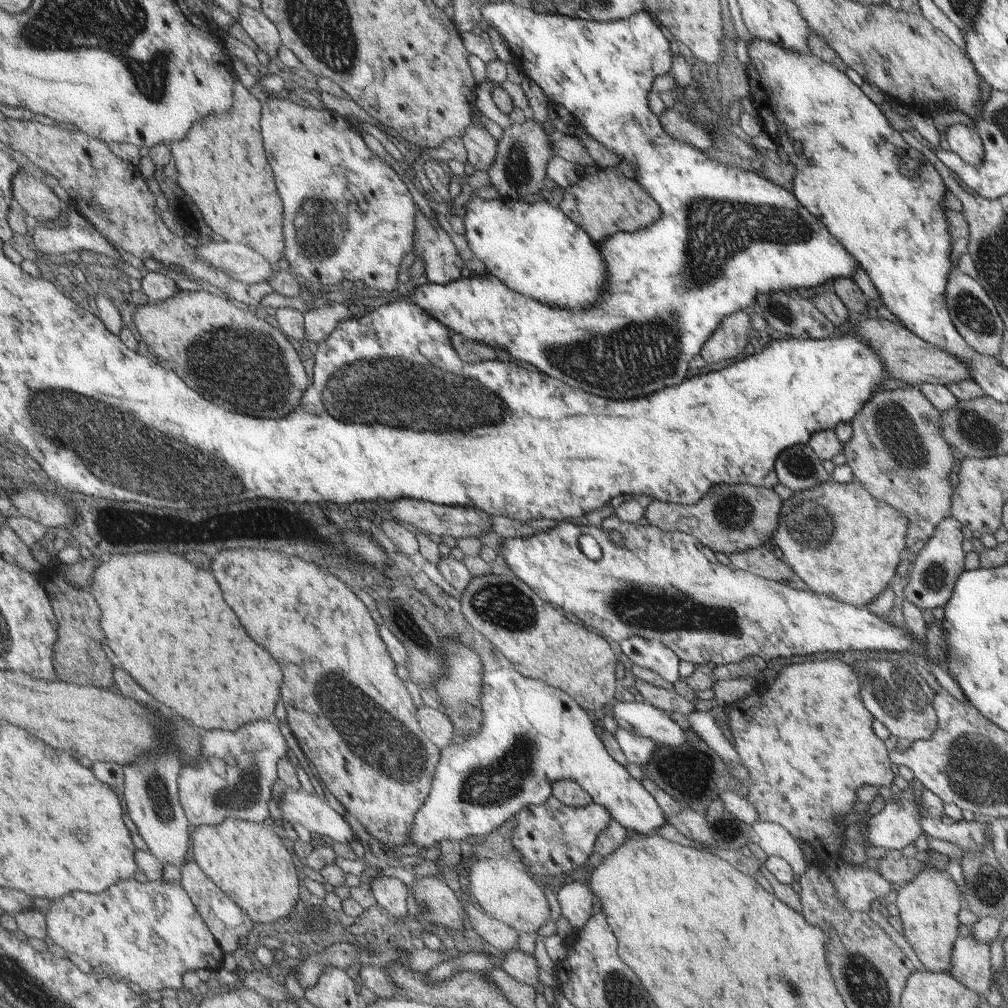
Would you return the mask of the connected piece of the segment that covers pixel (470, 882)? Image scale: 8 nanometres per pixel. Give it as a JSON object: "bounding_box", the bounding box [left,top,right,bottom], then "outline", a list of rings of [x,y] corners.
{"bounding_box":[463,854,549,935],"outline":[[[502,854],[472,860],[468,877],[463,884],[465,895],[476,902],[489,916],[510,926],[518,935],[533,934],[549,920],[549,906],[545,902],[541,888],[523,870],[517,870]]]}

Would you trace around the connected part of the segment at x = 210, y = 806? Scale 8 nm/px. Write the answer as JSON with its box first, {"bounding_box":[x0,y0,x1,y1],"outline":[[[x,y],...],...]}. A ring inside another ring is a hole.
{"bounding_box":[178,720,290,828],"outline":[[[275,720],[247,724],[237,732],[213,730],[203,734],[204,756],[199,765],[185,765],[178,785],[180,801],[192,828],[217,826],[228,818],[263,823],[269,818],[269,800],[280,776],[277,766],[290,746]]]}

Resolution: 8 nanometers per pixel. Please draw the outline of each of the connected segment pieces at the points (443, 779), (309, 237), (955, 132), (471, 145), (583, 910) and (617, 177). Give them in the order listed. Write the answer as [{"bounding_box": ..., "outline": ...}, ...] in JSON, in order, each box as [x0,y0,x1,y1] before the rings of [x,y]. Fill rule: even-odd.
[{"bounding_box":[407,666,668,850],"outline":[[[494,666],[491,670],[484,673],[482,678],[482,695],[480,698],[481,714],[485,717],[478,731],[468,739],[455,740],[448,744],[440,751],[438,767],[435,768],[435,776],[433,787],[430,788],[429,798],[427,798],[425,805],[417,812],[413,822],[413,831],[407,843],[415,844],[418,850],[429,848],[430,846],[438,847],[438,842],[441,840],[455,840],[461,842],[473,836],[486,836],[491,833],[494,828],[502,825],[507,819],[511,818],[522,810],[523,807],[530,805],[538,805],[545,802],[551,794],[553,794],[553,784],[559,782],[561,779],[569,779],[577,782],[584,790],[590,793],[592,802],[596,805],[602,806],[608,813],[611,819],[617,821],[629,834],[635,835],[651,835],[656,834],[655,830],[661,828],[668,819],[665,818],[663,811],[655,802],[655,799],[643,788],[643,785],[633,779],[625,767],[615,761],[613,757],[603,748],[602,740],[597,738],[595,726],[591,724],[589,716],[581,710],[581,707],[574,701],[566,692],[552,687],[550,684],[545,684],[543,681],[537,679],[530,679],[529,677],[521,676],[518,672],[512,669],[502,669]]]},{"bounding_box":[262,94,413,292],"outline":[[[284,94],[270,96],[265,102],[263,109],[262,128],[263,136],[265,136],[265,144],[267,144],[267,156],[271,156],[271,166],[275,168],[275,180],[279,184],[279,192],[283,196],[285,209],[285,231],[286,231],[286,252],[285,263],[292,272],[303,278],[307,278],[309,282],[321,282],[321,284],[341,284],[343,280],[353,282],[353,280],[361,280],[367,288],[375,290],[375,292],[391,292],[397,286],[397,274],[399,274],[399,266],[403,256],[412,250],[411,232],[413,232],[413,200],[409,190],[405,188],[405,184],[399,180],[399,176],[387,166],[383,164],[377,156],[373,156],[369,152],[369,148],[363,144],[363,140],[353,132],[353,127],[349,126],[344,116],[323,108],[318,110],[315,108],[299,106],[295,104],[291,98]]]},{"bounding_box":[945,124,984,165],"outline":[[[962,124],[951,125],[947,128],[945,142],[949,151],[955,153],[967,164],[980,165],[984,159],[982,139],[973,130]]]},{"bounding_box":[461,125,498,171],"outline":[[[468,125],[461,137],[466,150],[466,161],[473,171],[489,171],[497,154],[498,141],[495,140],[486,129]]]},{"bounding_box":[554,881,593,931],"outline":[[[585,881],[562,885],[556,890],[554,896],[560,906],[561,915],[575,931],[580,929],[593,914],[591,911],[593,896]]]},{"bounding_box":[557,167,662,243],"outline":[[[598,167],[592,173],[579,174],[579,180],[573,186],[562,190],[562,197],[557,208],[567,216],[575,216],[575,220],[579,220],[579,224],[583,224],[583,228],[587,228],[587,232],[591,232],[591,236],[595,236],[595,240],[599,240],[599,243],[611,235],[632,233],[648,227],[662,216],[662,209],[650,197],[650,193],[637,180],[623,177],[614,167]]]}]

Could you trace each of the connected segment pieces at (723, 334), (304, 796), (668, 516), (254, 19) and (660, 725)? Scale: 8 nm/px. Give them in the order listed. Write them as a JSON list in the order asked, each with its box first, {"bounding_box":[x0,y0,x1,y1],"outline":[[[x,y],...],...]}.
[{"bounding_box":[701,311,750,364],"outline":[[[745,311],[727,315],[702,344],[701,358],[706,364],[717,364],[731,360],[743,352],[746,345],[747,331],[750,329],[750,318]]]},{"bounding_box":[280,788,356,844],"outline":[[[285,788],[280,809],[283,821],[304,824],[311,832],[329,836],[333,842],[349,844],[356,838],[347,820],[308,788]]]},{"bounding_box":[644,484,781,555],"outline":[[[753,484],[739,486],[715,486],[694,505],[676,505],[653,499],[645,508],[644,516],[649,525],[672,533],[680,531],[695,537],[712,552],[730,555],[761,547],[771,542],[781,517],[781,502],[773,489]]]},{"bounding_box":[239,2,282,58],"outline":[[[242,2],[239,7],[239,25],[269,58],[278,58],[282,44],[282,38],[277,26],[269,17],[259,10],[252,10]]]},{"bounding_box":[608,700,685,744],"outline":[[[617,700],[608,710],[618,728],[651,739],[655,744],[685,744],[685,733],[661,709],[645,702]]]}]

